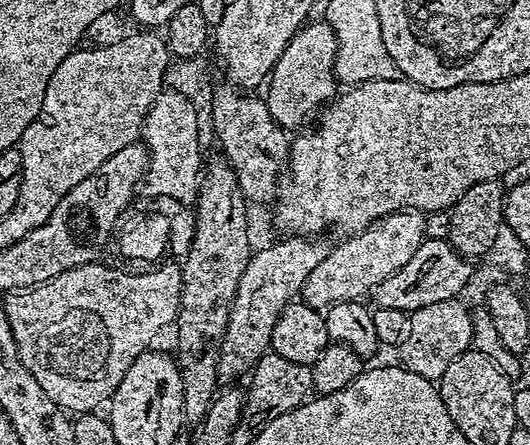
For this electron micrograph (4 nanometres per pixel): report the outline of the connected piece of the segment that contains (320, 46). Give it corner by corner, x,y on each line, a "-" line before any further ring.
324,20
303,26
287,44
267,79
269,91
263,95
271,116
282,130
293,132
301,128
296,126
303,125
308,114
316,115
338,93
339,83
333,72
336,55
337,41
333,29

